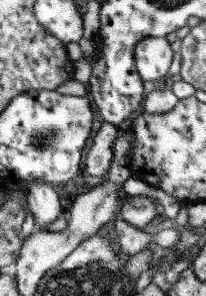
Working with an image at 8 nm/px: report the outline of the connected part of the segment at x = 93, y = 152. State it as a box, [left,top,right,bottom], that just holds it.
[84,121,117,177]

